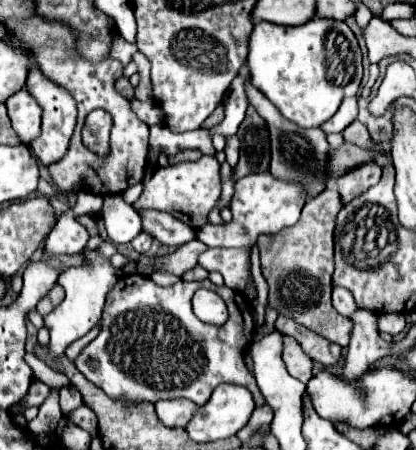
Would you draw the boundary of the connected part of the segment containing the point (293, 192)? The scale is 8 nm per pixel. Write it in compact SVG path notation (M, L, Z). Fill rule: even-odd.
M269 170L249 174L235 182L235 194L229 204L233 212L233 222L223 226L203 226L199 230L199 238L207 246L251 248L259 234L275 234L281 228L293 226L299 220L305 202L307 202L307 192L305 188L301 188L301 184L291 184L281 178L275 178Z

